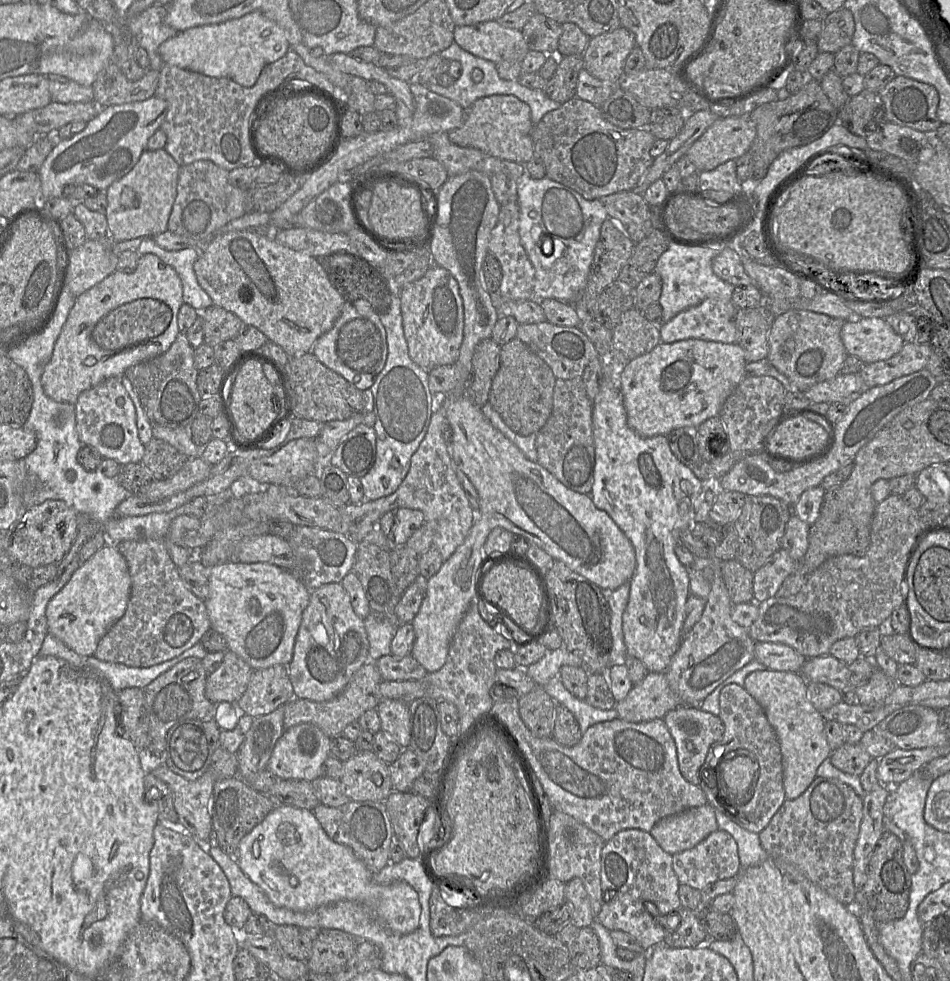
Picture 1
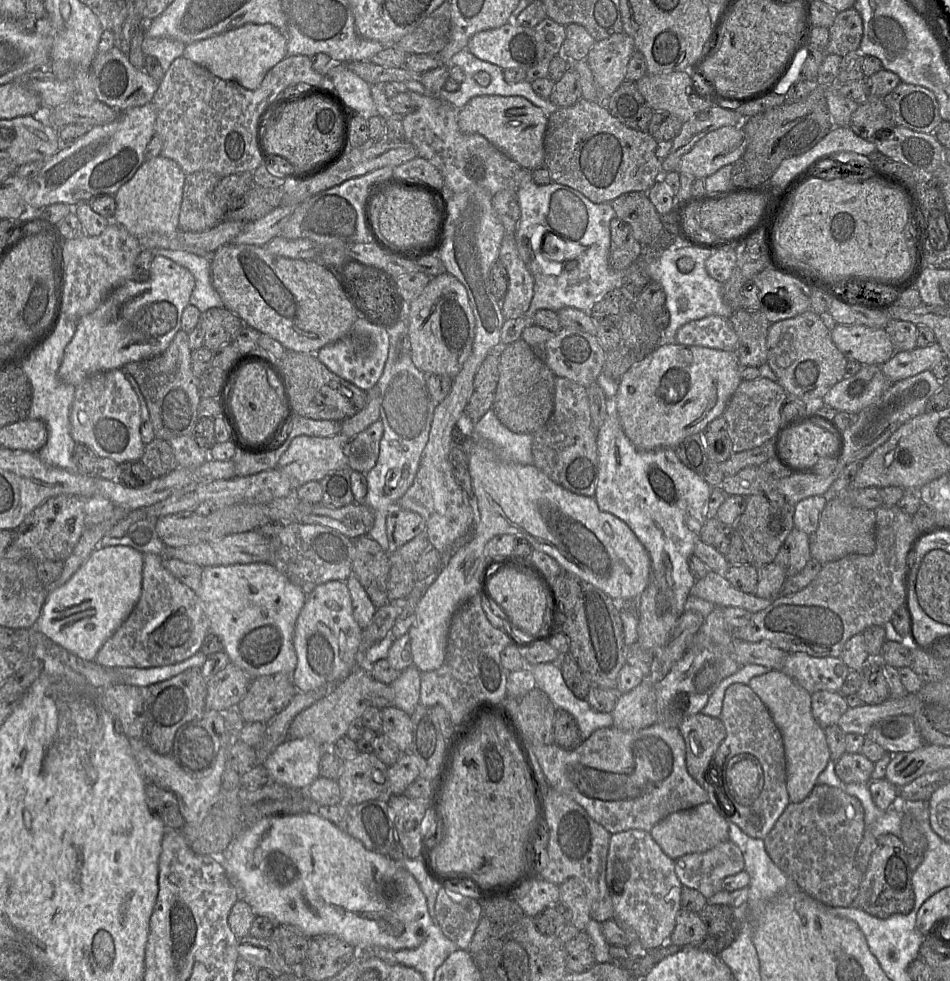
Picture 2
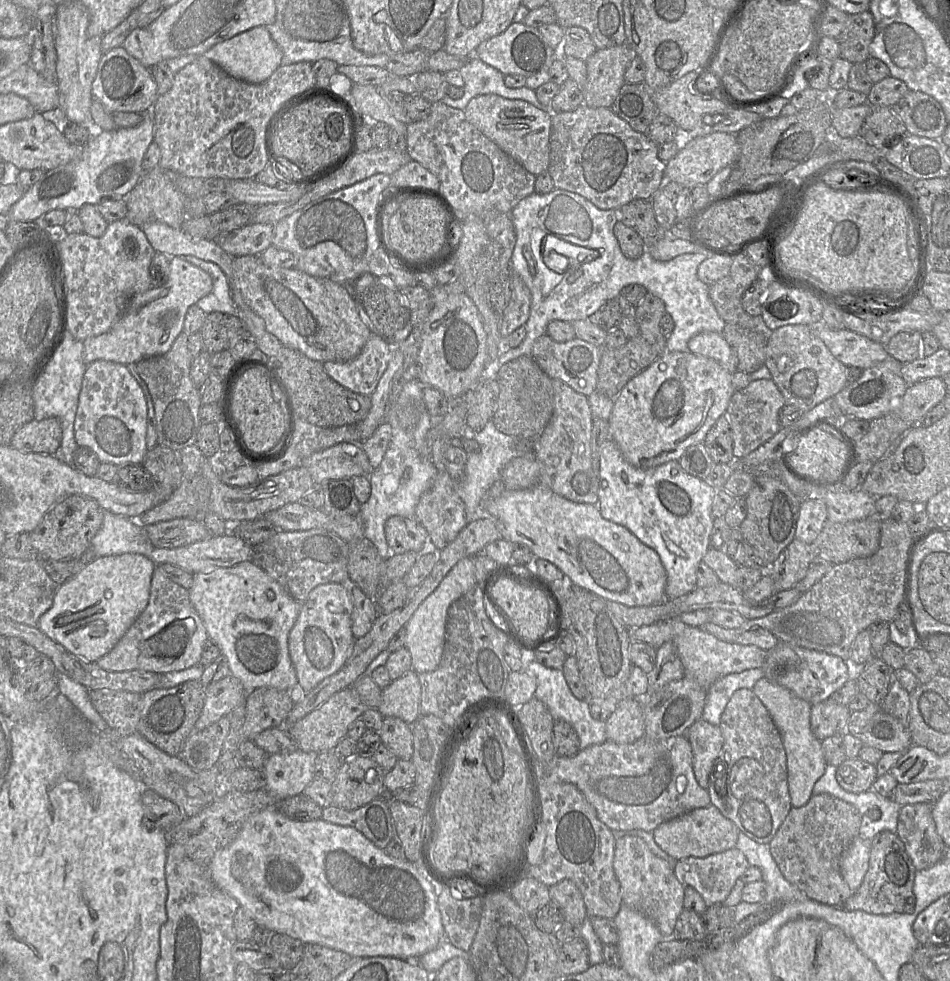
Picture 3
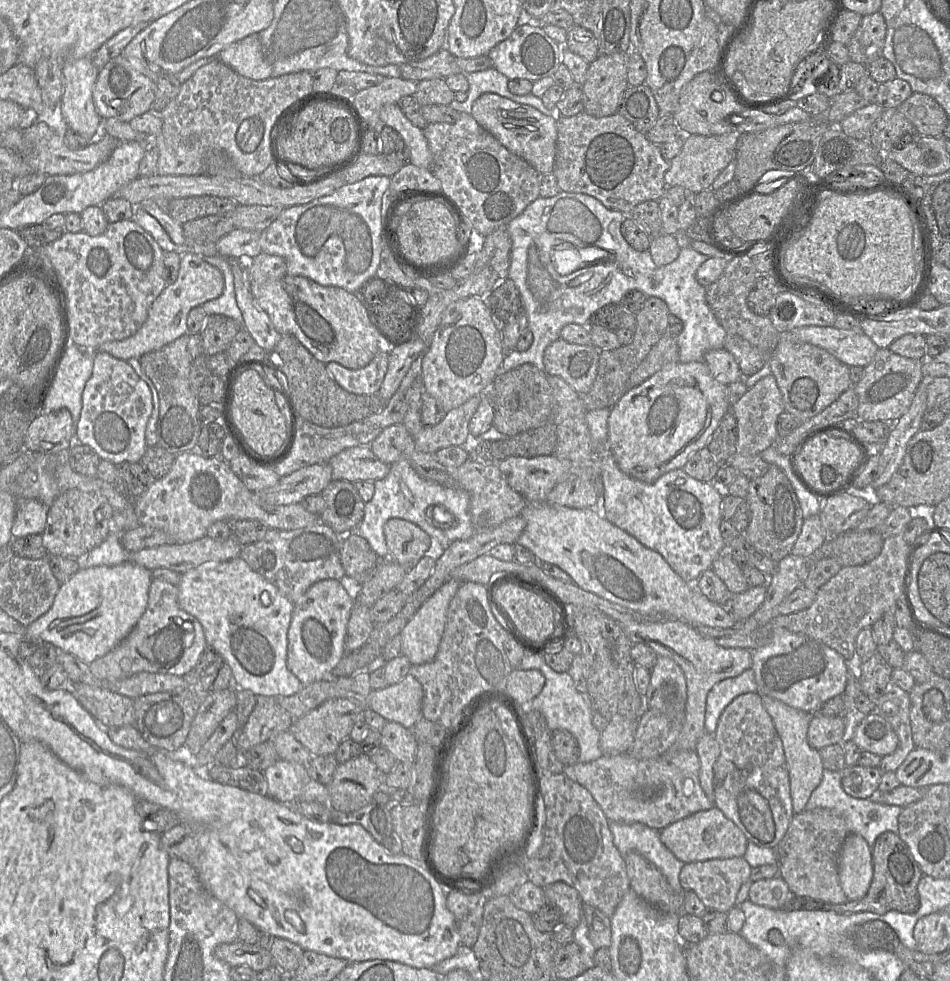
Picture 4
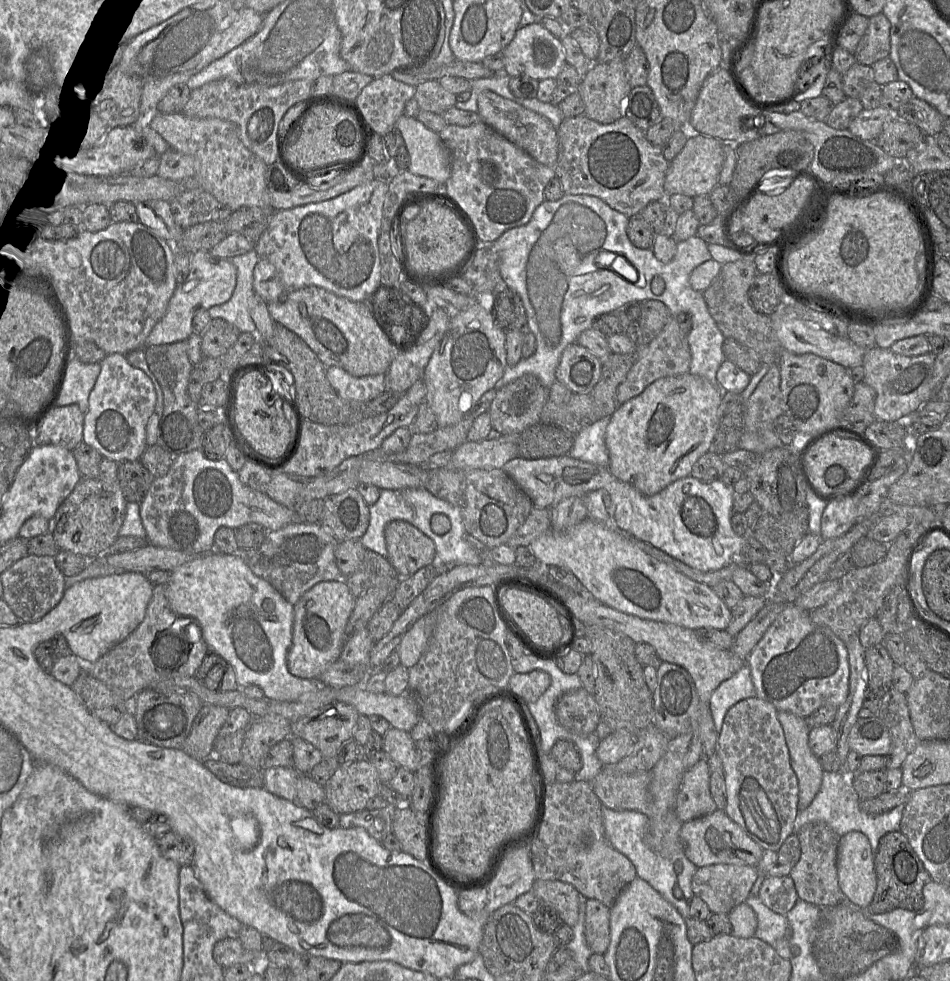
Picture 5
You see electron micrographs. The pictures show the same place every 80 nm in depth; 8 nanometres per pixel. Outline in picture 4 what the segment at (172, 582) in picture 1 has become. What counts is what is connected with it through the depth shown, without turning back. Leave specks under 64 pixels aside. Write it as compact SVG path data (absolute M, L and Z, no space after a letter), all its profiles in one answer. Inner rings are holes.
M152 578L145 612L116 647L89 664L92 673L101 679L119 680L140 672L183 676L190 674L207 647L202 625L180 608L178 589L166 581Z

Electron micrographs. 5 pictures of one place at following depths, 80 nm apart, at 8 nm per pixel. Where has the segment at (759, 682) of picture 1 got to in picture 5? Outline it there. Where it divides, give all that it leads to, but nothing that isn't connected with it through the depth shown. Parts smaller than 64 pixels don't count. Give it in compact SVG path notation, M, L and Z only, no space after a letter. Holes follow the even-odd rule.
M777 711L789 752L790 764L798 781L798 811L808 807L821 787L823 769L808 743L809 727L805 718Z

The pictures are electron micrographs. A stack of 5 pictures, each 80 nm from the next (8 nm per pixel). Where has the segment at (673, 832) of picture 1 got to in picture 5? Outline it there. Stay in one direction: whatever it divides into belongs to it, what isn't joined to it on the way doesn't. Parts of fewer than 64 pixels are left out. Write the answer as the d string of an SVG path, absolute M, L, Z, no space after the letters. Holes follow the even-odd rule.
M724 811L713 813L684 822L680 837L684 844L684 855L698 868L712 864L736 864L757 866L763 849L750 839Z

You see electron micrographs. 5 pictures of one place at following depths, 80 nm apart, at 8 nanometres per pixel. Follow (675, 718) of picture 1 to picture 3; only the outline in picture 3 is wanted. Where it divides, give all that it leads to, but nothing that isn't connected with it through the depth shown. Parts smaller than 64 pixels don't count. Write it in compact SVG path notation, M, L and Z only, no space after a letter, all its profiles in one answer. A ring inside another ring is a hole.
M695 721L685 734L693 755L693 772L698 785L708 791L712 766L721 752L723 736L719 725Z

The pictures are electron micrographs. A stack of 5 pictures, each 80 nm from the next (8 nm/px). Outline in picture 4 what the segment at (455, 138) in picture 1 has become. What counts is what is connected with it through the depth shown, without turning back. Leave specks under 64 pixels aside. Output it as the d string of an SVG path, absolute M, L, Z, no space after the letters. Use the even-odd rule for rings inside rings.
M484 93L473 103L471 116L511 153L524 159L541 174L553 172L556 143L556 120L538 109L514 102L495 93Z

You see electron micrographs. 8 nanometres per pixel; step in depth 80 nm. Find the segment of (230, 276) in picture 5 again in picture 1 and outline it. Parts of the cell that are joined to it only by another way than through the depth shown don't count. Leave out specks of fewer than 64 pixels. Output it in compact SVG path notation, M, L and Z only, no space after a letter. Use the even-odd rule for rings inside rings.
M142 254L131 273L114 271L75 298L41 376L45 393L57 402L75 404L83 391L108 378L123 376L127 368L164 354L180 333L177 316L183 303L183 287L178 273L154 254Z

